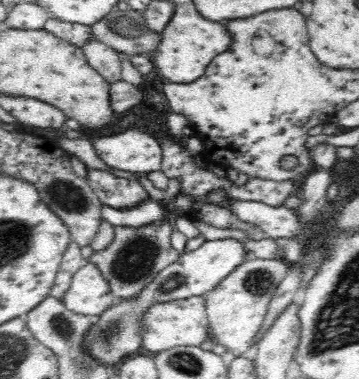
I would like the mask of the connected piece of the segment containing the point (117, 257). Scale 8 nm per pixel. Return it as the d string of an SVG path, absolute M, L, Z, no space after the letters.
M166 217L142 227L120 227L119 225L115 227L114 225L112 243L103 250L94 251L89 261L98 266L116 297L120 300L135 297L165 267L178 261L181 253L170 244L170 235L174 229L175 226L168 222Z

